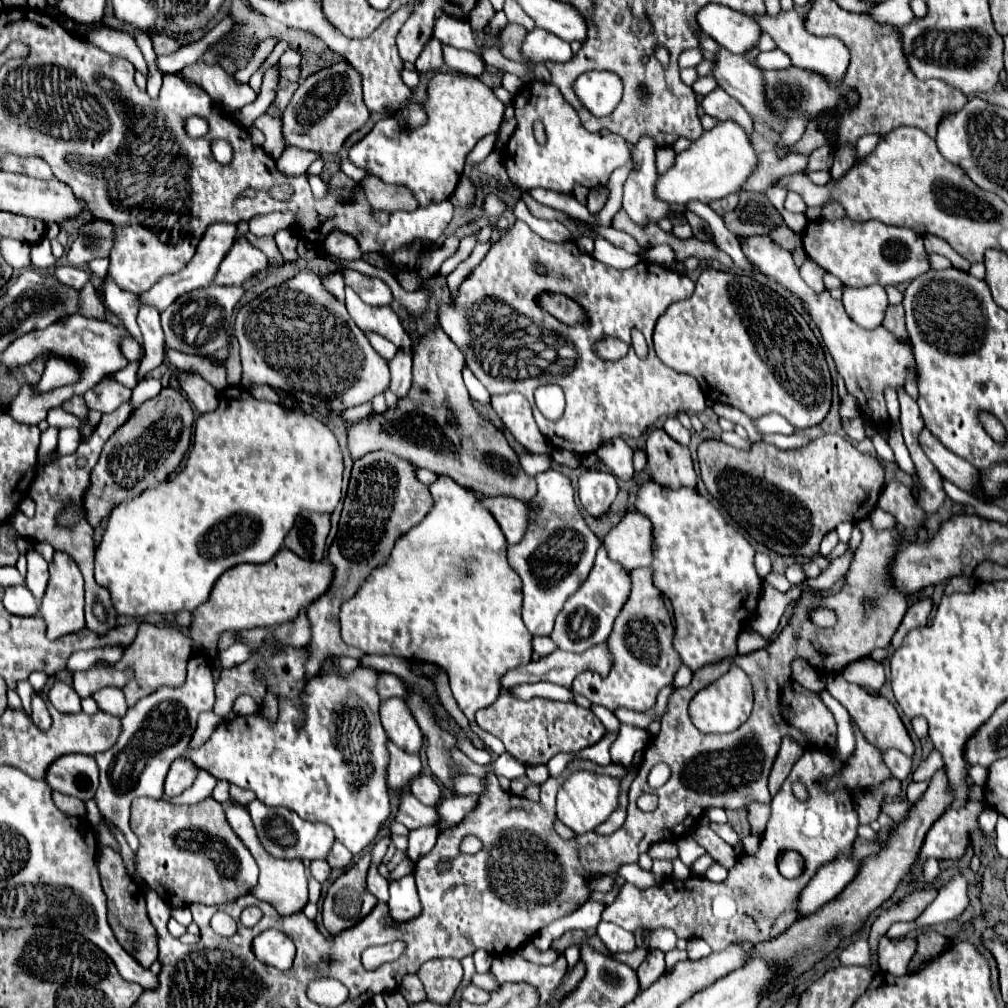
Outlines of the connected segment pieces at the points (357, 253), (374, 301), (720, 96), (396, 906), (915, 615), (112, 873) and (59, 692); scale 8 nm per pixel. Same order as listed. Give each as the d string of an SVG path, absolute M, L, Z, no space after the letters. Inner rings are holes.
M343 231L329 233L321 241L321 249L335 255L335 257L347 259L347 261L355 261L355 259L363 257L363 251L361 251L357 239L353 235L349 235L349 233L343 233Z
M337 269L343 275L345 287L351 287L369 305L389 305L393 301L391 289L381 279L369 277L355 269Z
M715 89L713 93L705 95L701 107L703 107L703 111L705 111L707 115L717 117L719 121L731 119L731 121L743 125L743 129L747 129L747 135L749 135L749 137L753 135L751 115L743 109L743 105L739 105L739 101L735 101L735 99L733 99L729 93L725 93L723 89Z
M405 875L401 879L395 879L389 883L389 909L391 917L399 919L411 919L415 913L419 913L419 897L415 891L415 879L413 875Z
M919 599L917 603L913 603L913 605L907 609L907 613L905 613L905 617L903 617L903 621L901 621L897 633L893 635L891 647L893 647L893 649L899 649L901 643L903 643L903 637L905 637L911 629L923 627L923 625L927 623L927 617L929 617L931 609L933 609L933 601L931 601L931 599Z
M99 847L99 853L97 853L97 869L99 869L99 875L101 875L101 883L103 883L103 889L105 889L105 895L107 895L107 907L109 907L109 925L117 937L117 941L123 945L123 949L127 953L131 953L143 967L151 967L151 963L157 959L157 937L155 937L155 929L147 917L147 909L145 909L145 901L143 901L143 889L139 885L135 885L129 877L127 877L127 871L123 869L123 859L121 855L111 849L111 847Z
M57 679L53 687L49 689L49 699L61 713L79 713L81 711L81 699L71 687L71 683Z

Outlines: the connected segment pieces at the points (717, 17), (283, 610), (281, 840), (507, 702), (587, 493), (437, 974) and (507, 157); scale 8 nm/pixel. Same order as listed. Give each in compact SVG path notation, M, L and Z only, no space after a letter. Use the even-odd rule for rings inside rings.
M705 5L697 15L697 23L721 47L737 55L745 55L755 49L761 39L759 23L739 11L733 11L727 5Z
M283 547L267 563L241 563L225 571L213 585L211 597L193 611L189 635L197 649L201 649L207 655L213 655L217 651L217 641L223 631L277 627L295 621L299 617L299 611L309 607L323 593L327 593L331 583L333 565L329 561L305 561L291 553L291 549Z
M259 799L251 801L247 805L247 811L255 823L257 837L269 855L273 855L277 859L309 859L309 861L327 859L327 855L333 847L331 827L327 827L323 823L305 821L287 807L269 807L269 805L261 803Z
M501 693L493 705L479 709L475 713L475 721L483 731L499 737L507 753L511 753L523 765L547 763L559 751L585 749L605 735L603 723L591 709L583 709L577 703L561 703L543 697L519 701L507 693Z
M589 469L579 477L577 495L591 517L603 517L617 497L617 481L609 471Z
M431 959L419 969L419 979L425 987L427 1001L447 1005L463 977L463 968L459 960Z
M541 81L527 83L513 99L513 107L515 107L517 129L503 151L503 165L507 169L511 183L525 191L543 187L561 193L571 193L575 183L581 183L589 189L601 187L607 185L609 175L619 165L631 159L631 147L623 137L615 133L609 135L589 133L583 127L577 111L571 105L567 105L565 97L551 83L541 83ZM535 119L543 121L545 125L547 143L543 146L533 137Z

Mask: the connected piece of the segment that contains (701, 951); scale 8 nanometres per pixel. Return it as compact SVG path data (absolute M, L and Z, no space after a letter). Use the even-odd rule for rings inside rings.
M689 939L687 941L687 955L689 955L689 959L707 957L707 953L711 953L711 947L707 945L707 941L703 941L703 939Z

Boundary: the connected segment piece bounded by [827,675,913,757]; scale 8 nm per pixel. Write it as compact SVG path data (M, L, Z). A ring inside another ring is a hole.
M829 675L827 677L827 691L837 699L841 701L841 705L849 711L849 715L853 717L853 721L857 723L857 727L861 729L861 733L867 737L867 741L871 741L877 749L887 749L887 747L895 747L899 749L901 753L905 753L907 757L913 755L913 741L897 713L897 709L893 707L893 703L887 701L887 697L883 695L873 695L869 691L865 691L863 687L859 685L853 685L853 683L847 683L843 675Z

